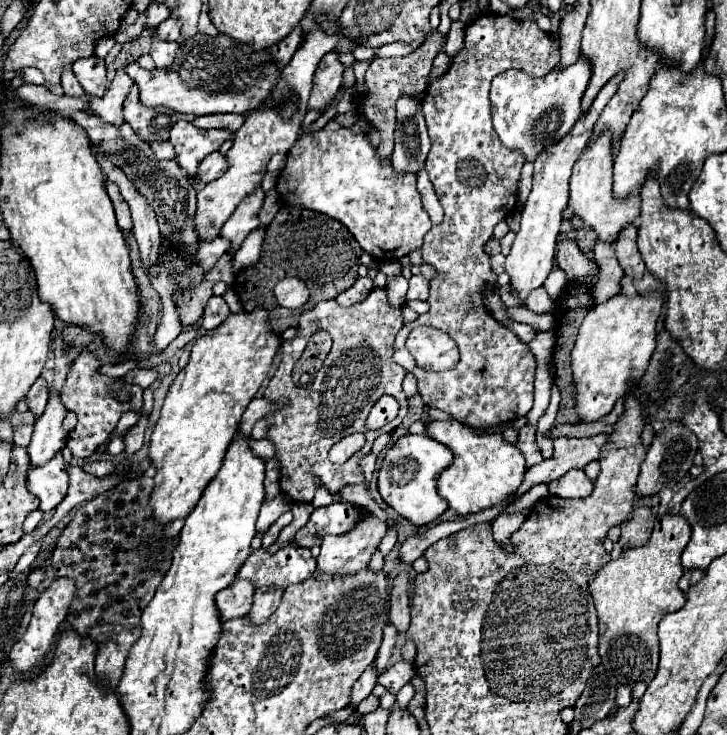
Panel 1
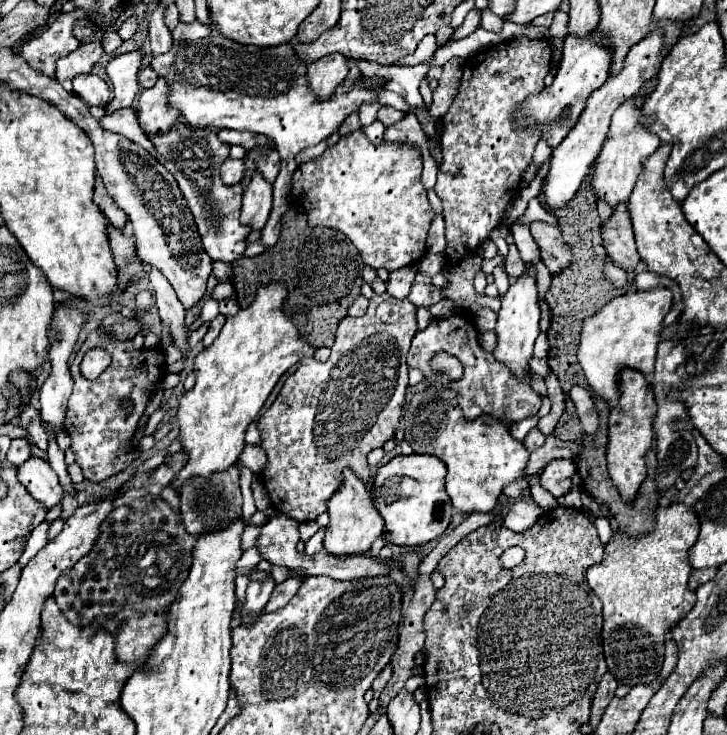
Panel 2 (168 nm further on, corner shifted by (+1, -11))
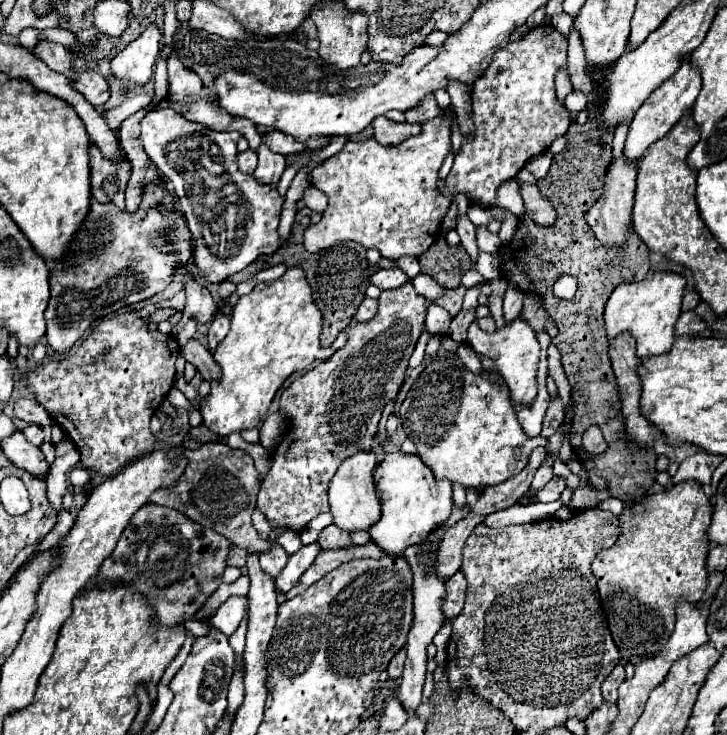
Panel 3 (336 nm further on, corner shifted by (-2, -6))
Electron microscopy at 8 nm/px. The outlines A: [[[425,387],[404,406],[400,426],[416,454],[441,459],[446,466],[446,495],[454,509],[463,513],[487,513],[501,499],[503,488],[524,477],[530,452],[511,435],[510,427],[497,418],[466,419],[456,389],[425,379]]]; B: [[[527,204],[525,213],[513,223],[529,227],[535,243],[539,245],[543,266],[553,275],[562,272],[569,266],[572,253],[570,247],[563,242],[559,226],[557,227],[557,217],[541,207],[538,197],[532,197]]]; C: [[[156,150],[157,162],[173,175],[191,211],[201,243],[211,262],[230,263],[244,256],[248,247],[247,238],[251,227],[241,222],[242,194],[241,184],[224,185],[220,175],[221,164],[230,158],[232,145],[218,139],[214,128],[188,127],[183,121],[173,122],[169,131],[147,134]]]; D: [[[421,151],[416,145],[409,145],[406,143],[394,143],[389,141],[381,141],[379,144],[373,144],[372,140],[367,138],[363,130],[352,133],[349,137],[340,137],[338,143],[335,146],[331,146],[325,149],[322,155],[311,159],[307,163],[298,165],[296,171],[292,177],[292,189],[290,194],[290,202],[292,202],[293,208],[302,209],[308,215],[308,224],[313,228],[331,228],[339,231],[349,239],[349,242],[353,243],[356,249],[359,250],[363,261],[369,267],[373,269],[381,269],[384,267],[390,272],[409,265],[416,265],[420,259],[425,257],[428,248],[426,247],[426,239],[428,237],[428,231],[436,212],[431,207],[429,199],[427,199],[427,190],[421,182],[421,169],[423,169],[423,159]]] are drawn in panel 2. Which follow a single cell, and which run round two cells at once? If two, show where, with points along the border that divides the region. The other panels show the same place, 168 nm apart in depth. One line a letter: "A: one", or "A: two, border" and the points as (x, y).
A: one
B: two, border (556, 225), (542, 220), (534, 220), (528, 226)
C: one
D: one

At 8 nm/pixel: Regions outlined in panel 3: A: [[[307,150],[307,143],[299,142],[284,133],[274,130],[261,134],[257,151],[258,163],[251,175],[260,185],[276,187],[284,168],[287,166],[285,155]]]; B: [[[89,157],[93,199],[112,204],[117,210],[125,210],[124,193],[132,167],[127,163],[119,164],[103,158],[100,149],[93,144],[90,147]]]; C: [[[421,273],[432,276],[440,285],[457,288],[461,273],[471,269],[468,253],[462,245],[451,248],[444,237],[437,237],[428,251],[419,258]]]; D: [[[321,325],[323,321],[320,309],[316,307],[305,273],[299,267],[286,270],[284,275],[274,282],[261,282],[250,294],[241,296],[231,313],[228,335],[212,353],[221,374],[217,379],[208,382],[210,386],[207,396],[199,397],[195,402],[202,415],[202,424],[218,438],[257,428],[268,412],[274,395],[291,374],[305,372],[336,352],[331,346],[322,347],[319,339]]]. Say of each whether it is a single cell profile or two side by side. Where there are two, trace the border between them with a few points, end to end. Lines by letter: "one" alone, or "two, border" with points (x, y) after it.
A: two, border (260, 142), (264, 142), (273, 151), (284, 155)
B: one
C: one
D: one

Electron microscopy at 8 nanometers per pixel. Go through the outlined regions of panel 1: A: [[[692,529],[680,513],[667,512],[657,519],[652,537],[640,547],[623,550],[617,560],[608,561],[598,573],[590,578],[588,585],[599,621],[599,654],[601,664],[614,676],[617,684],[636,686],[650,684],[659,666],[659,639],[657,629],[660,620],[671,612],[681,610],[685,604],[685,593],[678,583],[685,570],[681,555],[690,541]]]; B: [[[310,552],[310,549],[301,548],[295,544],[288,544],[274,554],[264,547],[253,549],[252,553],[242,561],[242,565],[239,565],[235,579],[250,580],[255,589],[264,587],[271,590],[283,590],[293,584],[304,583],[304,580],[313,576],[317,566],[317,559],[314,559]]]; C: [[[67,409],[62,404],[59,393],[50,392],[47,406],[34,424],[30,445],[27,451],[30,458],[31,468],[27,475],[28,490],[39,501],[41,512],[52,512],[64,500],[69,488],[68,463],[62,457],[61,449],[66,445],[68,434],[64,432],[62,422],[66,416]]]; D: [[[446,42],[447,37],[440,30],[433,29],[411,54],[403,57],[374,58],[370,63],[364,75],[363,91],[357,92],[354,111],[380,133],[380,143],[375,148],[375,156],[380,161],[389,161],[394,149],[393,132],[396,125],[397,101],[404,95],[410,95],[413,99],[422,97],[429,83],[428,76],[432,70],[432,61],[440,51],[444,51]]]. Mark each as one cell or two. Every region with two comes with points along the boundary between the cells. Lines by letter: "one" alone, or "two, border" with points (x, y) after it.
A: one
B: one
C: two, border (60, 451), (40, 467), (31, 467)
D: one

